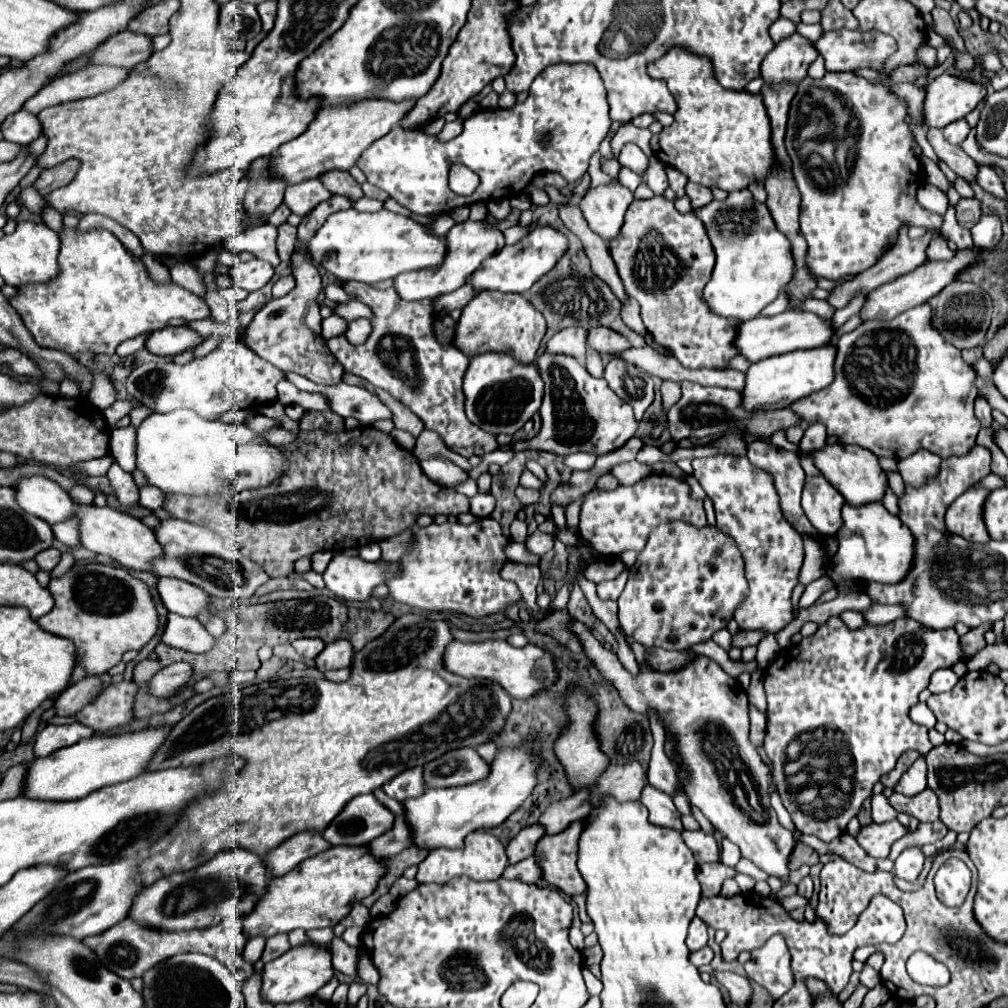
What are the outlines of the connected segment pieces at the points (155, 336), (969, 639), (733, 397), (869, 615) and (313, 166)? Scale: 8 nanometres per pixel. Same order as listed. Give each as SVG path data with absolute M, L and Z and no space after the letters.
M163 327L153 331L147 339L147 349L155 355L179 355L193 351L203 343L203 337L189 327Z
M981 625L981 627L975 627L975 629L971 629L967 635L961 637L961 645L965 647L965 651L967 651L969 655L975 655L977 651L981 651L981 649L985 647L983 633L985 633L987 629L991 629L991 627L989 627L989 625Z
M681 383L683 395L667 413L669 417L669 433L673 441L681 441L685 437L689 439L701 439L711 435L725 435L733 431L743 431L745 435L751 435L755 439L769 441L775 431L789 429L791 425L799 425L801 429L807 429L811 423L801 419L797 413L791 411L791 407L785 409L763 409L763 411L745 411L741 407L741 393L735 389L723 389L723 387L703 387L697 383Z
M873 605L865 611L861 611L861 615L867 625L885 625L885 623L891 623L891 621L903 617L905 611L899 605Z
M365 99L345 107L321 109L309 129L293 141L281 145L271 157L271 173L285 179L289 185L319 177L331 169L351 169L359 155L377 139L385 137L413 109L415 101L393 103L385 99Z

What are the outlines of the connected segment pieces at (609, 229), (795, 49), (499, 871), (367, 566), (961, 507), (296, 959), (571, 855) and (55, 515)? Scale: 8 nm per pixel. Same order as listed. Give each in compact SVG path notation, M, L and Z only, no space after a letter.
M621 183L601 185L597 189L589 189L581 199L581 211L591 227L603 241L613 241L623 225L625 211L633 201L633 193L625 189Z
M799 33L783 39L761 63L761 75L767 85L793 83L799 85L807 77L809 65L817 59L811 41L803 39Z
M473 831L473 835L465 837L463 849L441 847L441 851L429 853L427 859L419 865L419 873L415 879L419 883L439 883L439 885L445 885L453 877L461 877L461 875L465 875L473 881L493 881L503 875L507 865L509 865L509 861L505 855L505 847L495 839L495 835L491 835L487 831Z
M337 553L323 573L325 587L345 601L365 601L373 589L397 573L393 563L367 563L361 557Z
M971 487L961 497L957 497L945 513L945 523L947 523L949 533L961 535L961 537L965 537L969 541L977 541L977 543L989 541L987 527L985 527L985 521L981 515L981 507L985 505L987 495L989 495L989 489Z
M303 943L291 947L285 955L265 963L261 993L269 1003L291 1003L305 997L313 997L331 977L335 969L331 965L331 947L319 943Z
M587 819L571 823L561 835L541 837L535 849L535 859L543 869L543 879L567 895L585 893L587 885L577 869L577 843Z
M43 475L19 477L13 489L17 505L49 525L71 517L73 501L69 493Z

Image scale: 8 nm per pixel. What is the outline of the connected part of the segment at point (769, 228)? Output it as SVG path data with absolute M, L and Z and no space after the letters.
M733 191L725 201L711 201L705 207L693 209L695 215L703 221L705 231L709 235L709 241L713 245L713 251L717 255L717 263L711 275L711 281L705 287L705 301L709 303L711 311L723 317L737 317L741 321L755 319L769 303L773 303L779 295L779 291L785 289L785 283L793 279L793 255L789 247L789 239L777 231L773 217L769 215L769 209L765 203L759 203L753 199L751 191Z

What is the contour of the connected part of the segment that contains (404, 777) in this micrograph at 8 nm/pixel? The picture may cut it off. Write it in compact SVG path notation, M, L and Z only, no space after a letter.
M415 767L415 769L403 771L401 775L393 777L389 783L385 783L383 791L385 791L389 797L397 799L397 801L405 801L405 799L423 795L423 793L425 793L423 769L421 769L421 767Z

